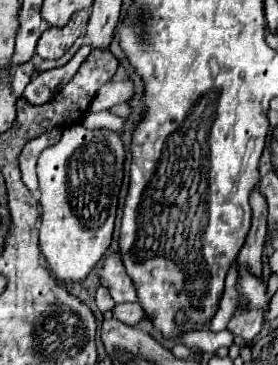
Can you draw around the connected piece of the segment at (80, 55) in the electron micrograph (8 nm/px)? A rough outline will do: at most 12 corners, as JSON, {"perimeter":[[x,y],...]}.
{"perimeter":[[84,44],[64,66],[44,70],[24,90],[30,104],[44,104],[78,72],[90,54]]}

